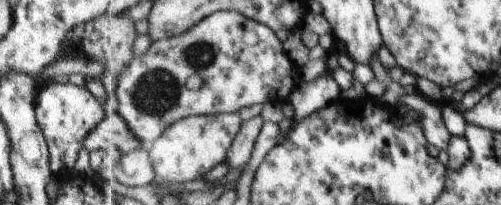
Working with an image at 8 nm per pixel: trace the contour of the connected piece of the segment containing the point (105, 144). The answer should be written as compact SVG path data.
M111 111L96 124L94 129L88 132L88 135L82 142L83 154L92 150L120 150L122 153L127 154L136 150L148 148L149 146L144 145L142 139L131 131L127 121L120 114L115 116Z

